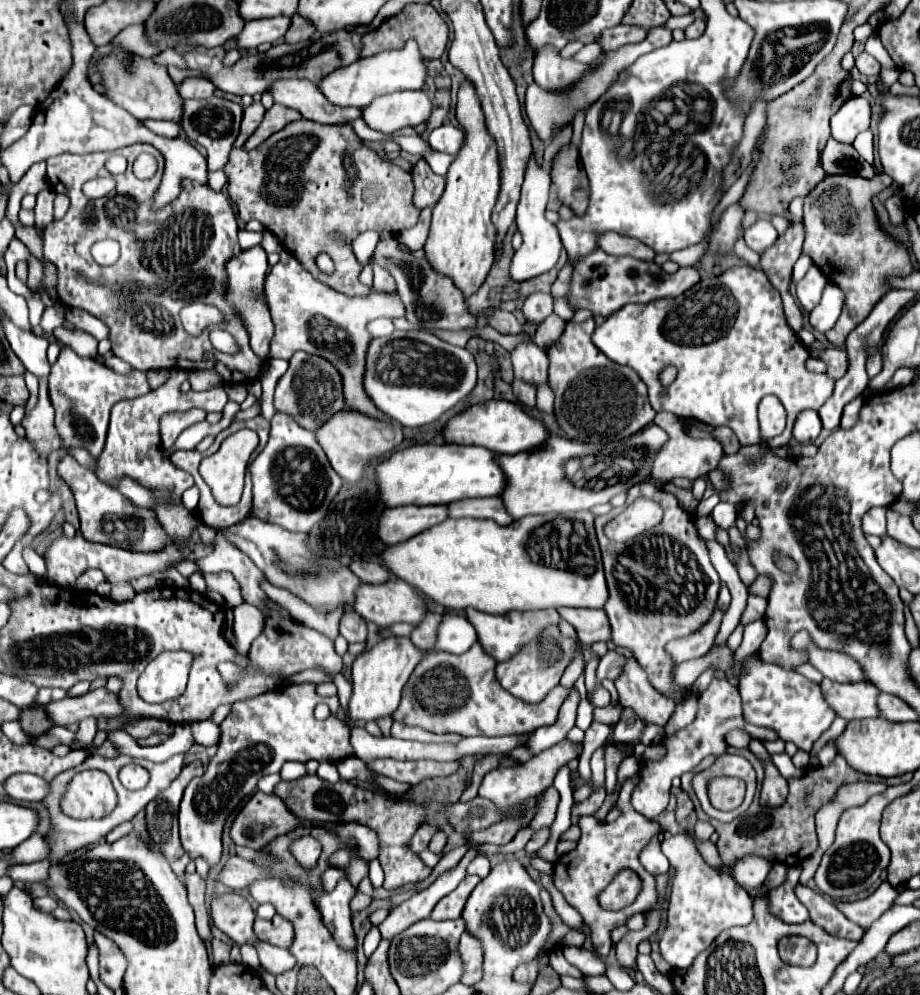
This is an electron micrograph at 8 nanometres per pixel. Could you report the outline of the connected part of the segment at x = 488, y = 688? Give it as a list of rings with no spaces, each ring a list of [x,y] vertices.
[[[473,644],[465,654],[455,656],[449,652],[427,652],[415,666],[399,708],[391,716],[395,722],[419,726],[437,734],[457,732],[463,736],[471,734],[513,734],[515,718],[531,718],[531,732],[549,726],[557,720],[557,712],[567,698],[569,690],[555,686],[539,704],[527,704],[505,692],[495,678],[495,660],[485,654],[481,644]]]

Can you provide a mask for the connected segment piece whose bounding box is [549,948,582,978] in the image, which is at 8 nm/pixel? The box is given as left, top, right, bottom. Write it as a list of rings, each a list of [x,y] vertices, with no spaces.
[[[559,948],[549,952],[549,966],[551,966],[557,974],[569,974],[569,976],[574,978],[579,978],[582,976],[579,969],[565,960],[565,956],[563,956],[563,952],[561,952]]]

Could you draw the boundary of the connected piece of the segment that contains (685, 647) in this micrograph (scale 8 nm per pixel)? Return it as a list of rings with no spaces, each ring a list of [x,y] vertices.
[[[715,610],[711,614],[711,618],[699,630],[691,632],[691,634],[687,634],[683,638],[671,640],[667,644],[667,654],[673,658],[673,662],[679,664],[679,662],[685,662],[685,660],[693,660],[693,658],[705,656],[709,652],[709,648],[713,646],[715,634],[719,632],[721,618],[723,618],[723,612]]]

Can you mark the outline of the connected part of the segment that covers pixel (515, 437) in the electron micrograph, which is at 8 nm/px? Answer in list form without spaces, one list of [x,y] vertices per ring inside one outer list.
[[[489,400],[481,404],[473,404],[461,414],[453,416],[445,428],[443,428],[443,440],[449,444],[475,444],[481,448],[491,450],[493,454],[517,454],[527,452],[545,442],[547,430],[541,420],[531,418],[525,410],[521,410],[517,404],[507,400]]]

